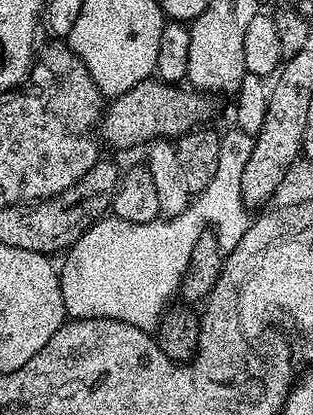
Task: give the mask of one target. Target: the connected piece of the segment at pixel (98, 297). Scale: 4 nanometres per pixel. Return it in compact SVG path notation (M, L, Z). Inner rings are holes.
M236 127L220 136L221 155L213 158L215 170L211 173L211 182L203 189L203 194L196 196L185 211L175 217L156 219L149 223L131 225L125 219L114 215L104 216L90 225L81 236L66 250L61 261L59 282L61 295L65 303L68 318L100 317L101 319L117 319L121 323L129 323L138 329L155 331L159 321L172 304L171 296L180 292L180 285L186 273L193 243L210 231L217 239L223 251L229 251L241 243L241 235L245 235L249 224L249 206L241 195L241 171L245 171L245 163L249 163L249 155L255 146L254 136L245 134Z

